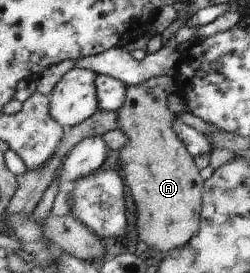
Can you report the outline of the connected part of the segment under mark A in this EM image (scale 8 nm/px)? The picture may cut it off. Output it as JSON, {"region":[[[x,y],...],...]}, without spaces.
{"region":[[[151,75],[150,79],[139,86],[126,86],[125,104],[117,110],[118,129],[129,138],[125,146],[119,150],[121,159],[121,176],[137,205],[137,234],[149,248],[167,256],[171,250],[183,248],[199,231],[202,208],[203,184],[200,171],[196,168],[194,157],[189,154],[185,144],[173,130],[176,115],[169,111],[167,97],[175,94],[175,82],[171,75]]]}

